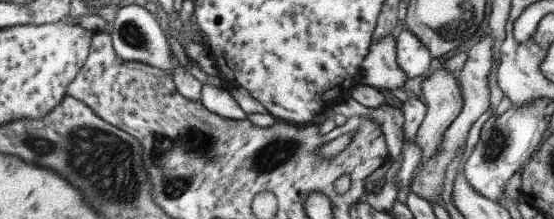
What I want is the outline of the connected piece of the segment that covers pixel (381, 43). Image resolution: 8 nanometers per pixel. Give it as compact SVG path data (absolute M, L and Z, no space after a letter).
M392 34L372 42L370 53L362 64L360 83L388 90L404 87L408 75L400 69L397 57L397 39Z

